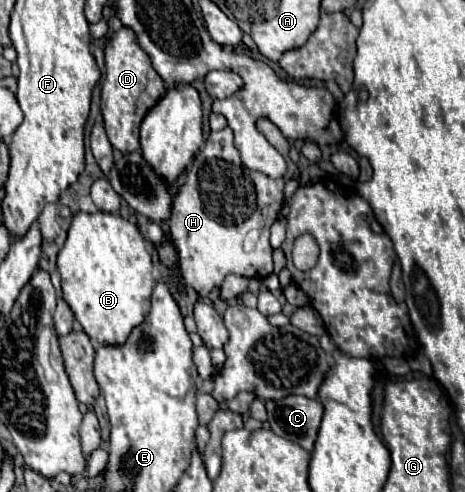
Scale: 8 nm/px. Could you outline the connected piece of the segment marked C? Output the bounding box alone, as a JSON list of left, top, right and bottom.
[266,396,324,452]

